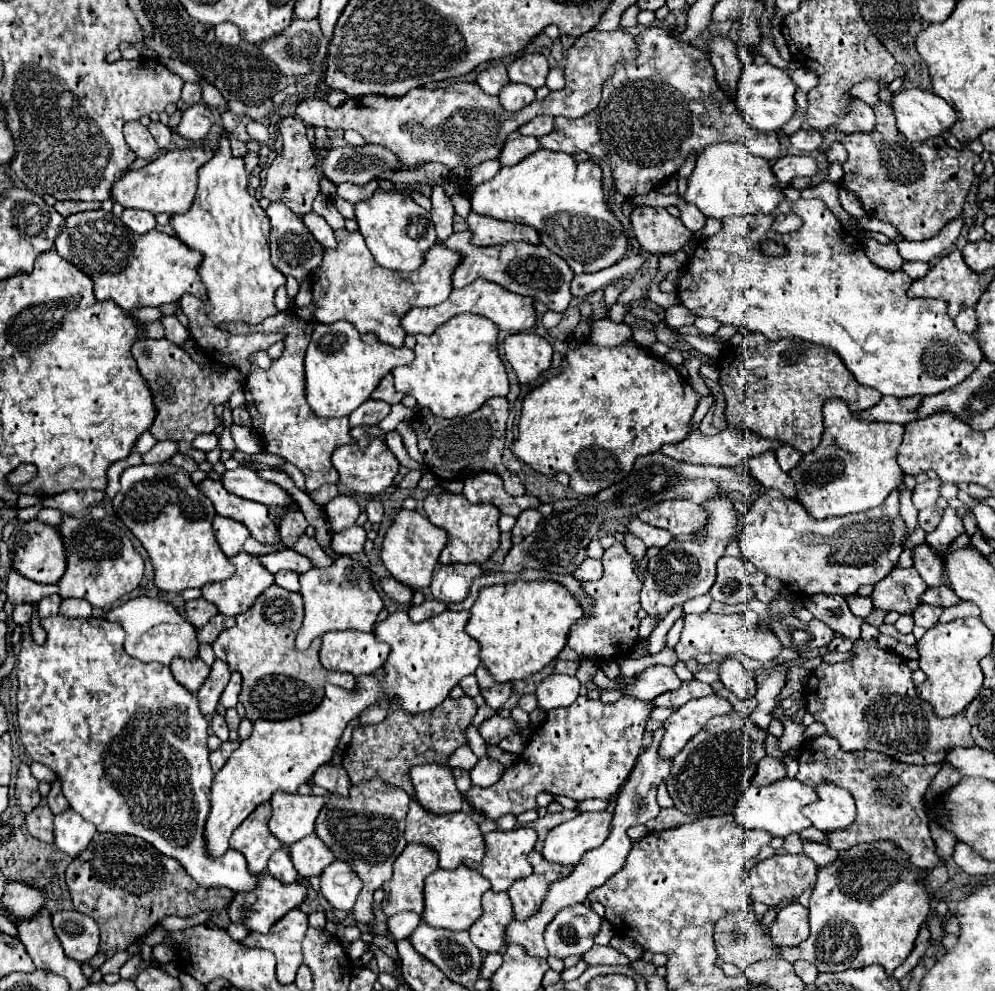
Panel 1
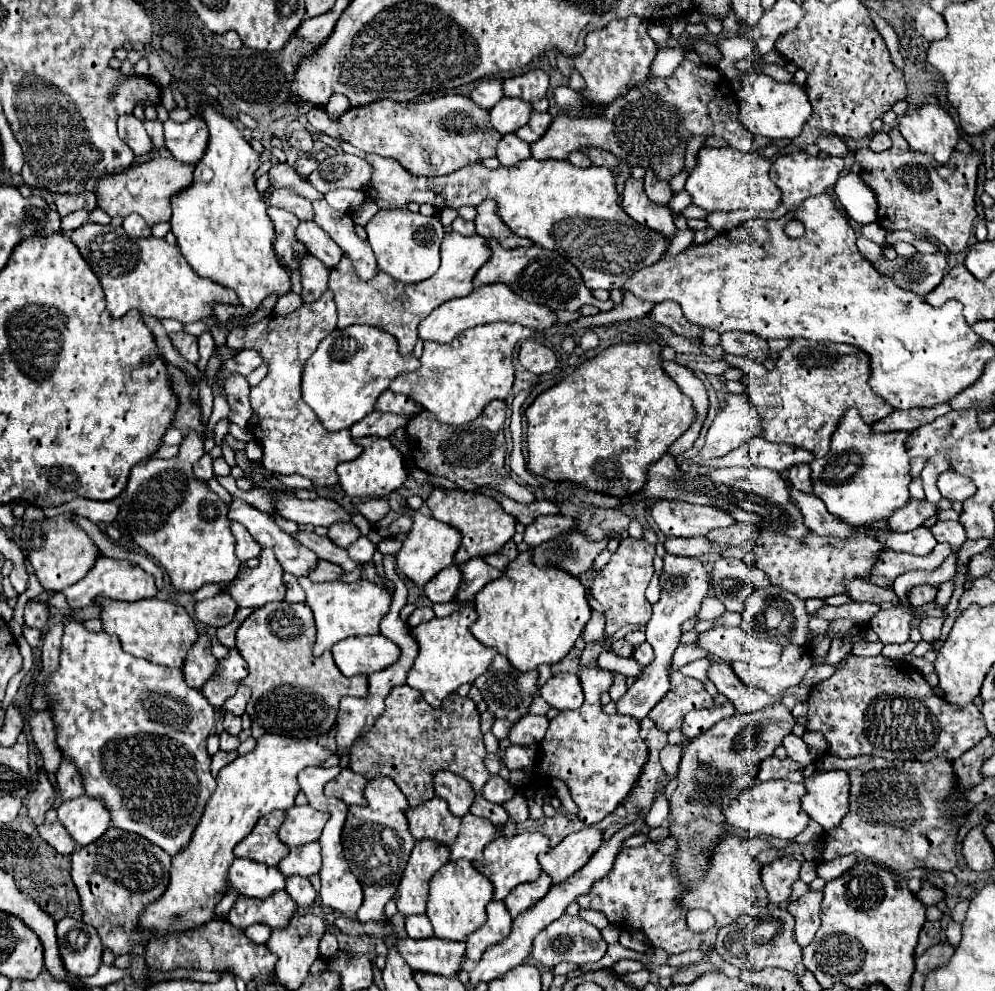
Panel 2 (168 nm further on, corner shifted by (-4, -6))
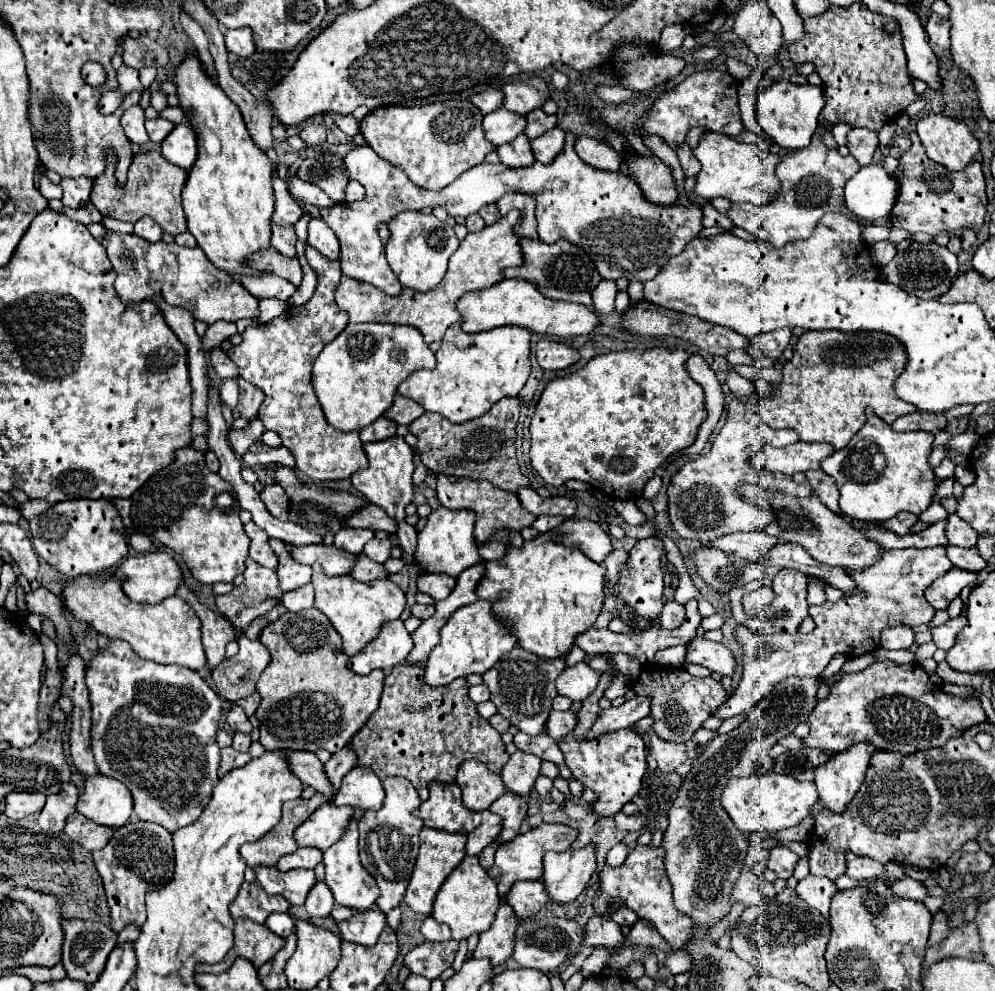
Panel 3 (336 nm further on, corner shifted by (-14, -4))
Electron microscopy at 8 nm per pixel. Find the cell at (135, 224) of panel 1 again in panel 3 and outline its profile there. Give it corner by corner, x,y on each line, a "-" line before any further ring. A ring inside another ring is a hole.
141,217
137,223
135,223
135,235
151,241
151,243
157,243
161,241
161,227
151,219
151,217

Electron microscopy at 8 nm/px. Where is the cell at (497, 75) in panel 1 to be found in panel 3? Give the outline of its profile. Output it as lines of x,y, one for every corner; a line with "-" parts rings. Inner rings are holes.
489,89
489,91
483,91
483,93
473,95
473,97
471,97
471,103
473,103
483,115
487,115
487,113
491,113
491,111
495,111
495,109
501,107
501,103
503,103
503,93
501,93
499,89

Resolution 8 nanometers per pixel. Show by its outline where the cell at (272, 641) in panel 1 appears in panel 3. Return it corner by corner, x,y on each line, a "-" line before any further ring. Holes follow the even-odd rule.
315,607
299,611
299,613
285,613
279,617
279,621
271,623
261,633
263,645
271,653
271,663
261,673
261,679
257,681
257,691
261,695
261,705
255,711
255,717
259,719
259,731
261,731
261,745
267,751
279,751
279,749
303,749
303,751
317,751
327,749
329,753
335,753
343,749
351,737
367,723
371,713
379,705
379,697
383,691
383,671
373,671
369,675
357,675
347,667
349,655
343,653
343,643
339,643
339,633
335,627
331,627
331,621
317,611

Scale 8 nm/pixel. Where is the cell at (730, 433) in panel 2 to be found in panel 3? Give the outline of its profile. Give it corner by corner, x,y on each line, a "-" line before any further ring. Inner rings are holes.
757,395
749,399
733,399
729,405
729,415
719,435
715,437
711,451
703,457
687,461
673,477
667,489
669,493
669,519
673,529
683,539
695,539
703,545
737,531
761,531
775,521
775,511
767,499
761,505
751,505
743,495
739,495
739,485
757,485
763,491
785,493
793,497
807,497
811,493
809,483
797,485
791,477
773,471
755,471
751,467
751,455
761,451
761,447
783,447
799,441
799,435
791,429
771,429
763,423
757,413

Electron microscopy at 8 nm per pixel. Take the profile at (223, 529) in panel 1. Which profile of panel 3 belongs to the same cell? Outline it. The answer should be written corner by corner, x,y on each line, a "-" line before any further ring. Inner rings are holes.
249,521
245,525
245,531
251,539
251,547
249,547
249,557
255,559
257,563
261,563
267,569
275,569
277,567
277,555
273,553
273,549
269,547
269,535
259,529
253,521

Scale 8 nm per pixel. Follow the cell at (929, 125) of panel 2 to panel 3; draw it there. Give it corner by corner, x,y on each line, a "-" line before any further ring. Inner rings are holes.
941,113
919,117
917,135
927,151
927,157
949,171
961,171
971,165
975,153
979,151
979,141
967,125

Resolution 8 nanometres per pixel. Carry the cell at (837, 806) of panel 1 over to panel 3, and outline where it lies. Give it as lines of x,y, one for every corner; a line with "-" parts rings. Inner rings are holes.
859,743
847,751
833,753
823,767
817,767
815,785
823,807
835,813
845,811
847,803
865,781
867,767
875,751
877,747
871,747
871,743

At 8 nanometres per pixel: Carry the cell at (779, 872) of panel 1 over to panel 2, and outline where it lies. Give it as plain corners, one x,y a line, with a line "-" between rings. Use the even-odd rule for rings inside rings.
781,857
761,869
761,881
767,891
769,903
783,903
791,895
791,887
799,881
801,863
791,857

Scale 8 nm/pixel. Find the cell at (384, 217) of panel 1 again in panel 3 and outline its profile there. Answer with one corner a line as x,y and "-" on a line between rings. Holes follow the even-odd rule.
405,211
389,221
389,229
391,229
391,239
385,247
385,253
389,267
393,269
401,285
421,293
435,289
447,271
449,257
459,247
459,239
455,237
453,227
447,225
445,221
439,221
435,215

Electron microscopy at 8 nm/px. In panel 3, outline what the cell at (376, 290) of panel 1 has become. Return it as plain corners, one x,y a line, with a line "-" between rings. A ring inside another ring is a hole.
509,211
501,221
497,221
491,227
481,229
479,233
469,233
459,249
449,259
447,275
443,277
443,283
435,287
435,291
419,293
411,289
403,289
399,299
391,299
377,287
371,287
367,283
359,283
351,277
341,277
341,283
335,291
335,301
341,311
349,315
349,323
395,323
395,325
411,325
417,327
425,343
441,341
447,327
457,323
461,319
459,311
455,309
455,303
461,295
473,289
485,289
505,279
503,271
507,267
519,267
523,265
523,251
519,247
519,235
515,233
515,225
519,221
519,211

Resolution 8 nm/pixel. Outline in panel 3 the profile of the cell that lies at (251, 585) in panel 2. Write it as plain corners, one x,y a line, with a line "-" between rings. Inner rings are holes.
269,539
269,545
279,557
277,575
279,575
279,585
283,591
299,589
311,581
311,567
301,565
291,557
289,543
283,543
281,539

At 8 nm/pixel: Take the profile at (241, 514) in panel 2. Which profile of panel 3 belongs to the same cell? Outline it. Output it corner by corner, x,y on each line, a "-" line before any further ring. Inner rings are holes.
303,545
303,547
291,547
293,557
303,565
321,563
323,571
327,575
349,575
357,563
357,555
351,555
347,551
337,549
335,545

